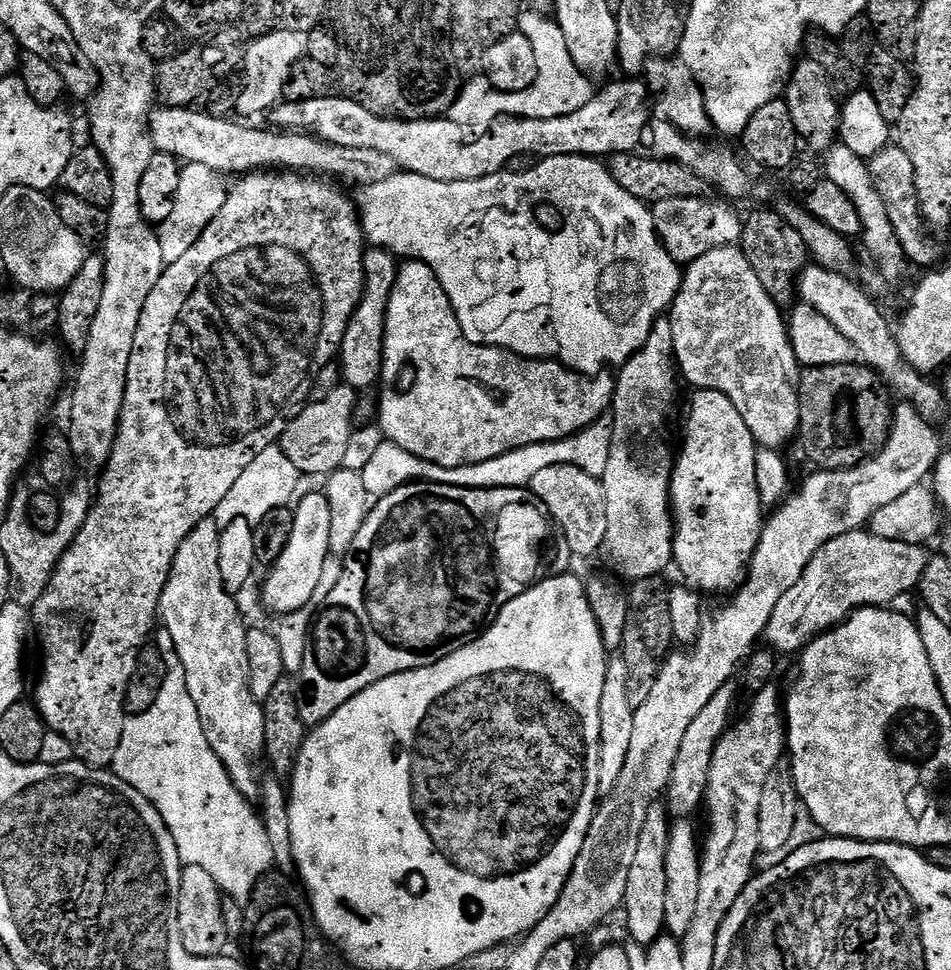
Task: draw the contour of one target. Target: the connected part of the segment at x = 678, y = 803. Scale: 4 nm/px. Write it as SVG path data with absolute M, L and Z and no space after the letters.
M723 685L717 693L710 698L710 702L698 712L692 722L685 725L678 753L672 761L672 769L668 773L668 801L671 811L678 816L691 815L698 806L701 807L704 796L705 781L710 764L710 758L720 735L729 723L728 716L734 702L734 692L731 685Z

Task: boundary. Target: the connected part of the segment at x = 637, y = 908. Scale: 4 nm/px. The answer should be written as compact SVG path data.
M652 804L644 821L639 821L638 831L634 836L634 847L626 864L628 877L624 891L622 913L628 919L628 932L635 943L640 946L652 944L662 934L664 915L666 914L666 876L664 855L667 852L668 834L670 831L669 813L663 804Z

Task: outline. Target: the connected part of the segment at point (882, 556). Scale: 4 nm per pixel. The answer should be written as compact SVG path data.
M850 530L821 541L800 571L800 575L782 589L774 610L764 631L764 640L777 653L801 651L801 644L811 639L820 629L826 630L838 624L842 614L853 611L857 606L882 606L889 600L888 594L894 591L908 572L912 552L903 539L896 536L878 535L871 530Z

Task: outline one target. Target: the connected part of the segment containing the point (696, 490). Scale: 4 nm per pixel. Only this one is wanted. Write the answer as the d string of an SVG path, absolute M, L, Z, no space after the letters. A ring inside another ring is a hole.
M715 386L704 387L708 388L692 396L692 405L688 408L688 425L684 428L684 445L680 448L680 457L674 460L670 468L669 499L674 531L672 558L675 567L680 567L680 572L689 585L716 592L733 583L732 588L741 577L759 540L762 501L756 481L756 437L748 429L746 422L742 422L742 414L738 414L734 402L730 402L724 392Z

